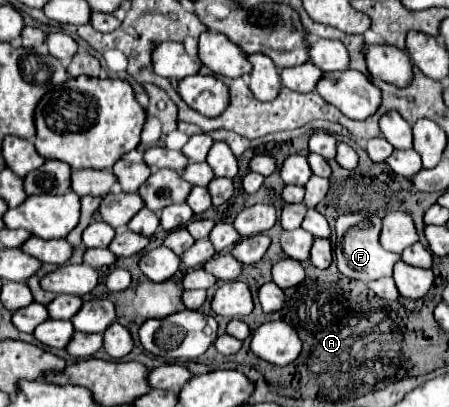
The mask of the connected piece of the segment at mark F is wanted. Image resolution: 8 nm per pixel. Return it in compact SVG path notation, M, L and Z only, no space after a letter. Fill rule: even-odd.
M343 214L341 218L337 218L335 258L337 258L337 268L343 276L353 278L353 280L361 280L361 282L371 282L371 280L379 280L383 276L393 274L393 266L401 260L401 256L385 250L379 244L379 234L381 234L381 218L379 216Z

